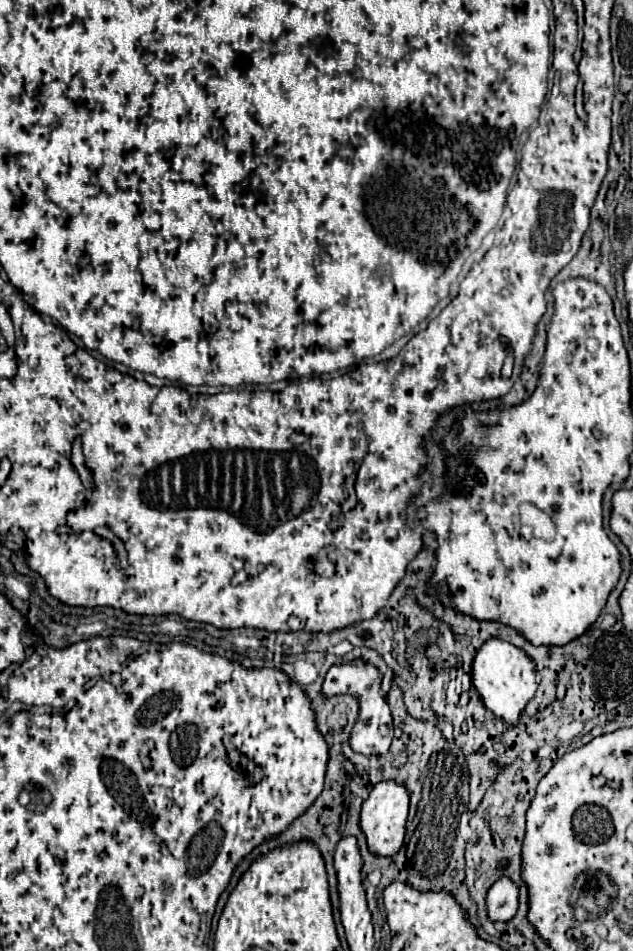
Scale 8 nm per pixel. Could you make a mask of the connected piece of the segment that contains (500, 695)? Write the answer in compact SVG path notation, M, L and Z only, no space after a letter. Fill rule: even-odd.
M488 640L478 650L472 666L472 684L482 700L482 706L486 706L486 710L490 710L498 720L502 720L510 728L518 724L526 704L532 700L538 686L534 662L520 648L504 640Z

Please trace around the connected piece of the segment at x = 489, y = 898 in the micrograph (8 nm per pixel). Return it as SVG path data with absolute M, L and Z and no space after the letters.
M500 878L486 894L486 914L492 922L508 922L518 910L518 888L512 880Z

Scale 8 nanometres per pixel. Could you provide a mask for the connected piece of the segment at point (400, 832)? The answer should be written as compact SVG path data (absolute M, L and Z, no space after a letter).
M380 782L372 788L368 800L362 804L360 812L360 828L366 836L368 852L374 856L394 856L402 844L404 844L404 830L406 830L406 818L408 818L408 792L404 786L396 782Z

